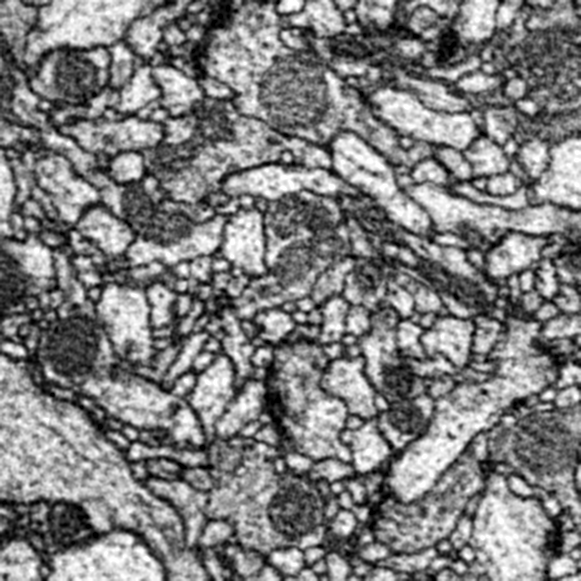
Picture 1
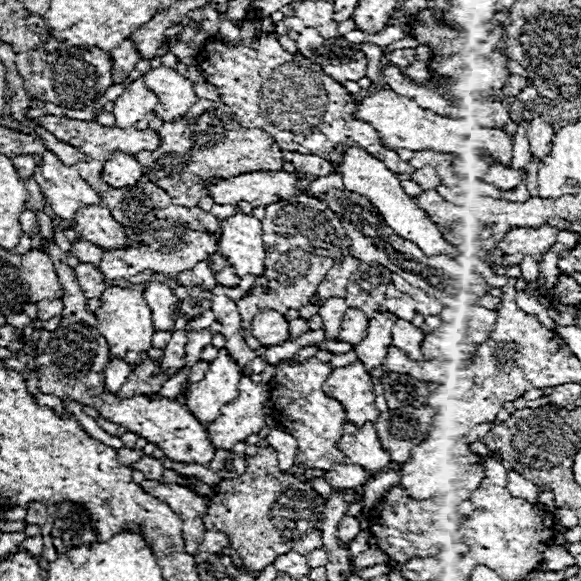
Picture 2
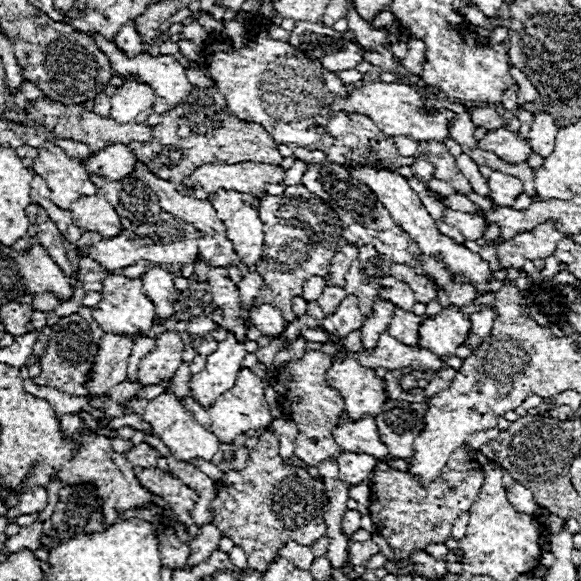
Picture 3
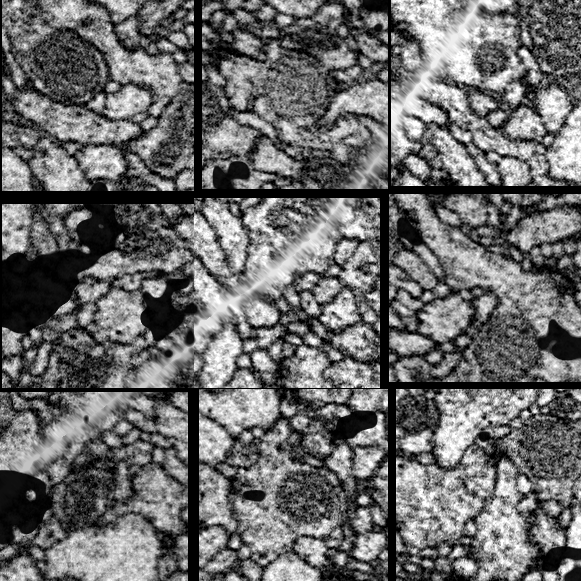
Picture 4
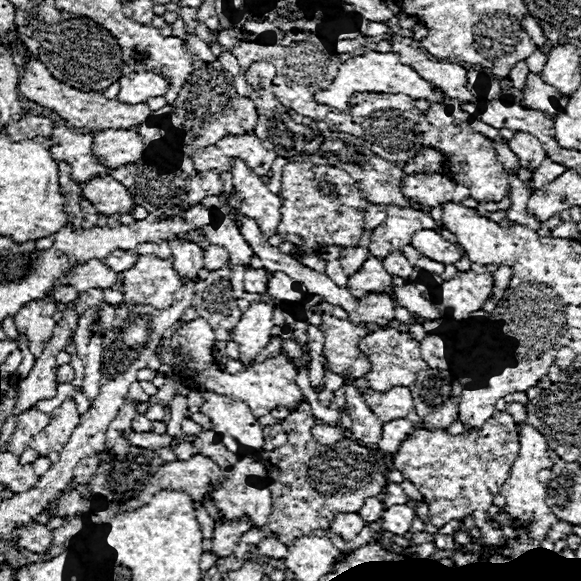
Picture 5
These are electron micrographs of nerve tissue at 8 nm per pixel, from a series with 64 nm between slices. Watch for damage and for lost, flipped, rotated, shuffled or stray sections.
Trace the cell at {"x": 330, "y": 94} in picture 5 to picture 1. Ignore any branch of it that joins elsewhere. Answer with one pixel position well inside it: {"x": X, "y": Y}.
{"x": 403, "y": 109}

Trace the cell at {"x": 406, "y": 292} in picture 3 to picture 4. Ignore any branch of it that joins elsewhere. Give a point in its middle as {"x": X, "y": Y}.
{"x": 397, "y": 278}

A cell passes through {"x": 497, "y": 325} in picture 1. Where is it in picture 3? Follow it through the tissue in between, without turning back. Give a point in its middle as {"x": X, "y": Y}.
{"x": 482, "y": 321}

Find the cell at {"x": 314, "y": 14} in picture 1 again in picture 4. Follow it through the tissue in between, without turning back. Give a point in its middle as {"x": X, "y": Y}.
{"x": 303, "y": 3}

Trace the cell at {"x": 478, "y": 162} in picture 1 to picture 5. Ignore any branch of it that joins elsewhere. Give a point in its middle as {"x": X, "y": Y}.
{"x": 538, "y": 95}

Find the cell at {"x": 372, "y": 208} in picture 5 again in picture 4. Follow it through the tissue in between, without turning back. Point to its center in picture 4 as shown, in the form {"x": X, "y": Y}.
{"x": 346, "y": 249}

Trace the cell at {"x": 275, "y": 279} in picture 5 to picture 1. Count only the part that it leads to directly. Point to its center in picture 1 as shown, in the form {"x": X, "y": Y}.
{"x": 273, "y": 326}

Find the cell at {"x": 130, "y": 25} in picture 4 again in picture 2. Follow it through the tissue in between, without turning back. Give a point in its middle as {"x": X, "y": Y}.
{"x": 124, "y": 58}

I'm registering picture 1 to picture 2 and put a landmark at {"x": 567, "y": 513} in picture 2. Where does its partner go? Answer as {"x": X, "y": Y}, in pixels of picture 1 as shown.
{"x": 567, "y": 520}

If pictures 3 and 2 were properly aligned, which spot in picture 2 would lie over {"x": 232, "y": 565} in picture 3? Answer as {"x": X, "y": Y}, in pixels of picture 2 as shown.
{"x": 232, "y": 572}

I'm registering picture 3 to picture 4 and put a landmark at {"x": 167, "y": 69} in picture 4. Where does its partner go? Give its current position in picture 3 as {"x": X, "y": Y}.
{"x": 170, "y": 68}

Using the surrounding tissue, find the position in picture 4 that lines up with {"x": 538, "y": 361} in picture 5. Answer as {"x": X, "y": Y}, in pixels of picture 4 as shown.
{"x": 520, "y": 395}

